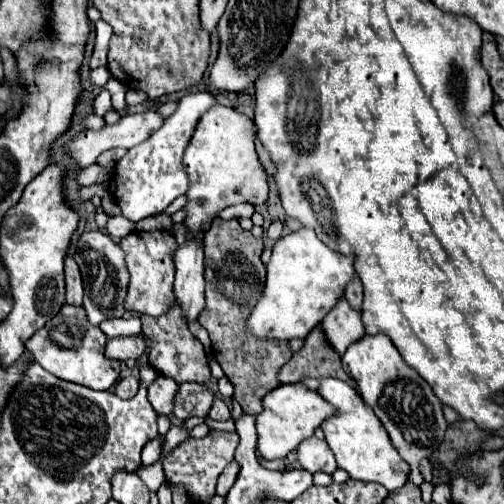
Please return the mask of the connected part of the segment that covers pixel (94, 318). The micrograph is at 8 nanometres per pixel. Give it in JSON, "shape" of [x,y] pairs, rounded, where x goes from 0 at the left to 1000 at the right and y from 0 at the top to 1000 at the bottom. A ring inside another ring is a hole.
{"shape":[[[169,458],[157,470],[145,514],[149,514],[149,522],[157,522],[157,534],[165,546],[165,569],[169,569],[165,609],[173,617],[177,641],[196,645],[200,637],[208,637],[216,629],[240,629],[248,621],[244,593],[252,581],[252,562],[256,562],[256,542],[248,534],[240,490],[232,482],[224,482],[216,474],[216,466],[208,466],[200,458]]]}

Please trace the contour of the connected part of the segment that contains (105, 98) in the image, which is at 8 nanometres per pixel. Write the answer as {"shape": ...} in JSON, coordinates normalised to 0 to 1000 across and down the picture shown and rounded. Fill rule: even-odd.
{"shape":[[[204,177],[200,188],[196,188],[196,192],[188,196],[188,204],[185,204],[185,220],[188,220],[188,228],[206,232],[216,216],[220,216],[220,192],[216,192],[216,181]]]}

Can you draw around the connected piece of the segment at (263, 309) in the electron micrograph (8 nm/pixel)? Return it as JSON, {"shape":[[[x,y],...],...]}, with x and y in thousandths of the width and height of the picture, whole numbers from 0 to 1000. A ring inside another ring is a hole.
{"shape":[[[593,454],[589,462],[562,466],[542,486],[538,518],[530,522],[526,577],[502,609],[486,653],[506,673],[605,673],[613,657],[637,641],[665,597],[681,585],[685,565],[704,546],[700,510],[685,510],[649,490],[617,454]]]}

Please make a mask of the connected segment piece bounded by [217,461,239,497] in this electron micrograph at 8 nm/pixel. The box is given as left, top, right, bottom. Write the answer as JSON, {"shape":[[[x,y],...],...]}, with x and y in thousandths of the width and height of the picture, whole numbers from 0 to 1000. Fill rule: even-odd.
{"shape":[[[462,915],[442,938],[438,938],[438,946],[435,946],[435,954],[431,954],[431,982],[450,982],[450,974],[458,970],[458,962],[462,962],[462,950],[470,946],[470,938],[474,938],[474,923]]]}

